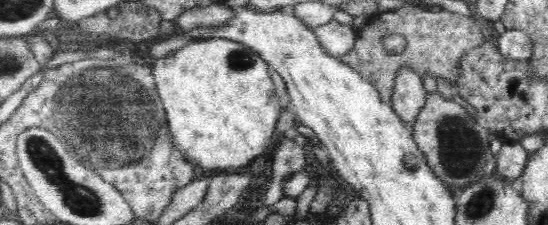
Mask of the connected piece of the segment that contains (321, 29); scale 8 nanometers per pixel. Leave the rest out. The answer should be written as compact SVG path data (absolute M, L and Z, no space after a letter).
M334 19L316 28L310 28L310 31L324 52L331 57L346 54L352 48L356 38L356 31L350 24L340 24Z

